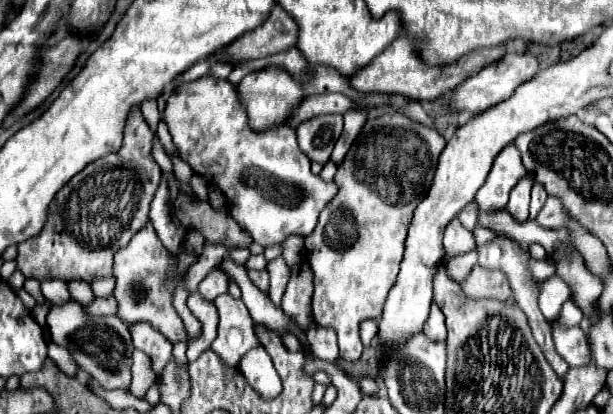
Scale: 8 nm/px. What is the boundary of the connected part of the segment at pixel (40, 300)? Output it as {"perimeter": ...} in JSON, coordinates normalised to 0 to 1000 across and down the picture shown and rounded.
{"perimeter":[[[46,674],[46,679],[39,684],[39,693],[42,693],[42,703],[59,722],[62,737],[72,737],[72,732],[75,732],[75,722],[72,722],[69,708],[65,708],[65,684],[62,684],[59,674]]]}

